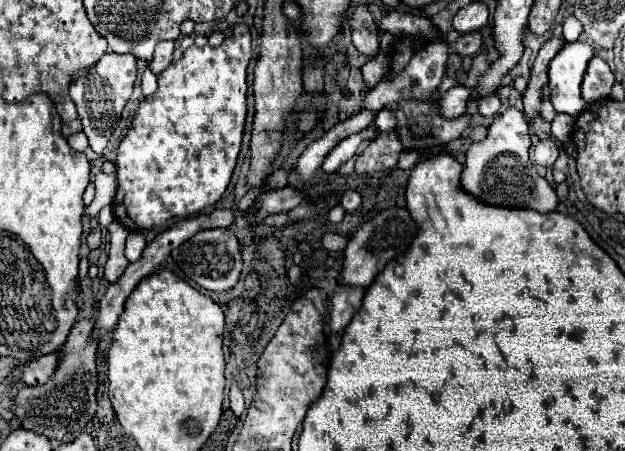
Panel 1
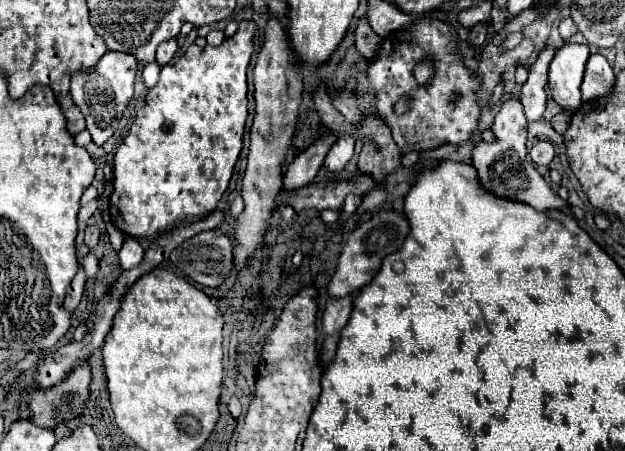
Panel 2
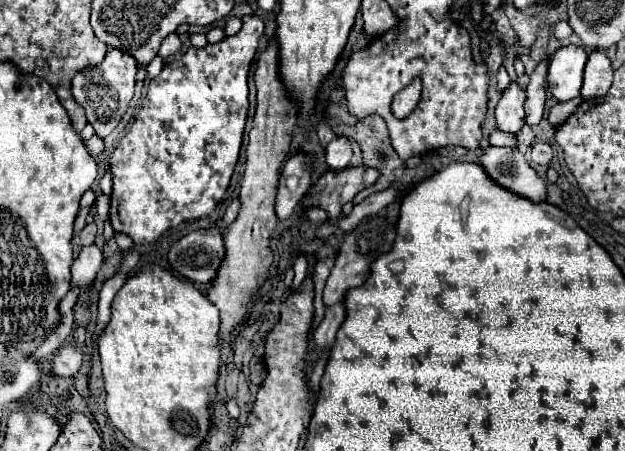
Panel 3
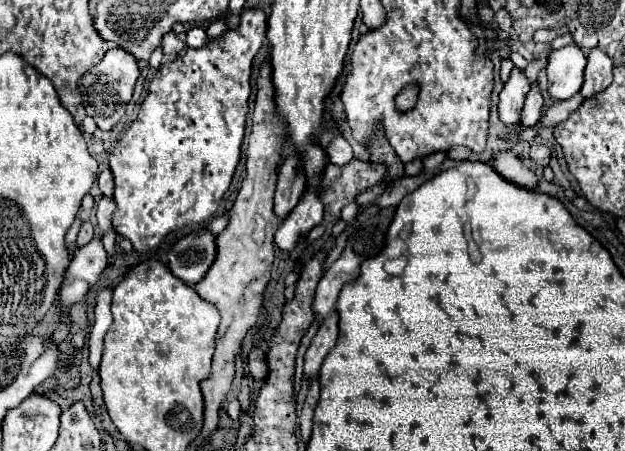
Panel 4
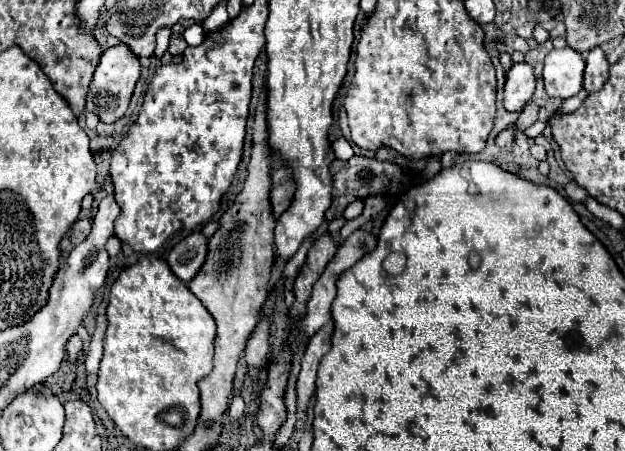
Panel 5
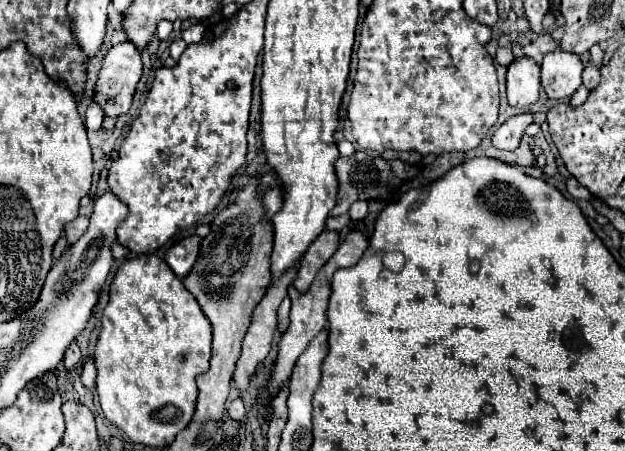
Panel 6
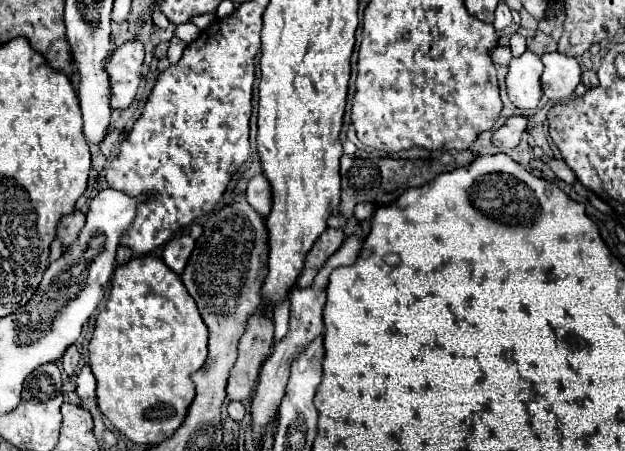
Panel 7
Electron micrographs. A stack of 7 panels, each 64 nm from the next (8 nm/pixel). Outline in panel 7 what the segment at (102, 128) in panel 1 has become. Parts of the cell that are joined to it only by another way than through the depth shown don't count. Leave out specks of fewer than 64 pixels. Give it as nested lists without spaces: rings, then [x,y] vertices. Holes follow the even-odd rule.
[[[132,40],[116,48],[106,66],[112,80],[112,108],[128,108],[136,96],[136,88],[142,76],[144,48]]]

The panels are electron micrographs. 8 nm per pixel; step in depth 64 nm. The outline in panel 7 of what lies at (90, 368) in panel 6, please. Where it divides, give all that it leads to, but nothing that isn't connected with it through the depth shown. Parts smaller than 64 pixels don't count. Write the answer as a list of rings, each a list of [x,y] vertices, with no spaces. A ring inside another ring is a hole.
[[[84,366],[80,370],[80,374],[76,376],[76,394],[82,402],[88,402],[94,398],[94,390],[96,390],[96,380],[92,378],[92,372],[88,366]]]

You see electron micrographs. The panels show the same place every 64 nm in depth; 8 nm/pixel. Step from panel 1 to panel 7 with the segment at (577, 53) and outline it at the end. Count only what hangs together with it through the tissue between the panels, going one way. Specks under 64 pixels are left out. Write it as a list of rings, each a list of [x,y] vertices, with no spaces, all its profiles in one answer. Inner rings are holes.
[[[560,52],[542,56],[544,74],[542,74],[542,92],[548,100],[568,100],[576,86],[580,84],[580,64],[576,58],[564,56]]]

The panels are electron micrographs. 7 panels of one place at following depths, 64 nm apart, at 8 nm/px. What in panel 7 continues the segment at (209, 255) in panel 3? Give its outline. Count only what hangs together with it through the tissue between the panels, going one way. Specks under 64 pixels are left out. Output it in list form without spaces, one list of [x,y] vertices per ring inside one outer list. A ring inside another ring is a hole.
[[[178,236],[178,238],[172,238],[166,246],[164,246],[164,252],[162,252],[162,260],[176,272],[180,274],[190,258],[194,250],[194,238],[190,236]]]

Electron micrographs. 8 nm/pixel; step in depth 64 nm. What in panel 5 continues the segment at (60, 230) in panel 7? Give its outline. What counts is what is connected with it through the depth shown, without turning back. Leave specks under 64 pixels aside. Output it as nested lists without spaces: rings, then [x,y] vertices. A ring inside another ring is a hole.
[[[84,218],[84,220],[76,220],[74,226],[72,226],[72,236],[70,236],[72,244],[82,242],[82,240],[88,236],[88,232],[90,232],[90,222],[88,222],[88,218]]]

